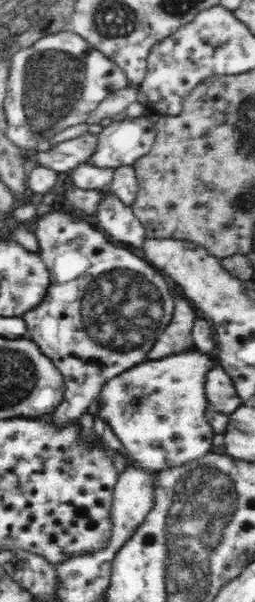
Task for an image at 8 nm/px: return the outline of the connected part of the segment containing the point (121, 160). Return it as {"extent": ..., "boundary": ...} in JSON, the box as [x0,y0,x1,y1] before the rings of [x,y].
{"extent":[87,114,156,169],"boundary":[[[149,114],[136,118],[124,118],[119,122],[112,122],[104,127],[97,135],[97,146],[87,163],[96,167],[111,167],[112,169],[121,166],[132,166],[137,158],[148,153],[156,139],[155,125],[152,123],[152,116]]]}

